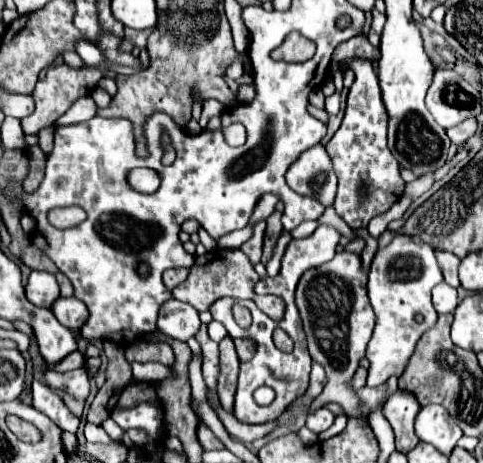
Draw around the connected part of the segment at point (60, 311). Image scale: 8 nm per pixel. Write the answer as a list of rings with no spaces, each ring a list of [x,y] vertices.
[[[59,297],[53,303],[51,311],[55,313],[57,321],[61,325],[65,325],[67,329],[71,329],[71,331],[79,331],[85,325],[87,317],[89,317],[85,303],[79,301],[77,297]]]

